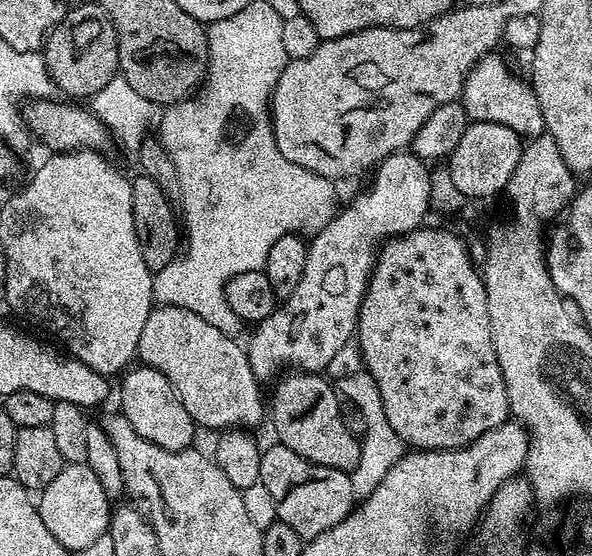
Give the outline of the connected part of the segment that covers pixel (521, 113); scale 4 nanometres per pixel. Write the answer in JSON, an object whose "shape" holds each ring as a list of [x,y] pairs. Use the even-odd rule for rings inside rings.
{"shape":[[[498,53],[484,56],[469,72],[461,101],[468,117],[474,121],[499,122],[513,129],[523,138],[542,136],[545,132],[543,114],[530,83],[515,76]]]}

